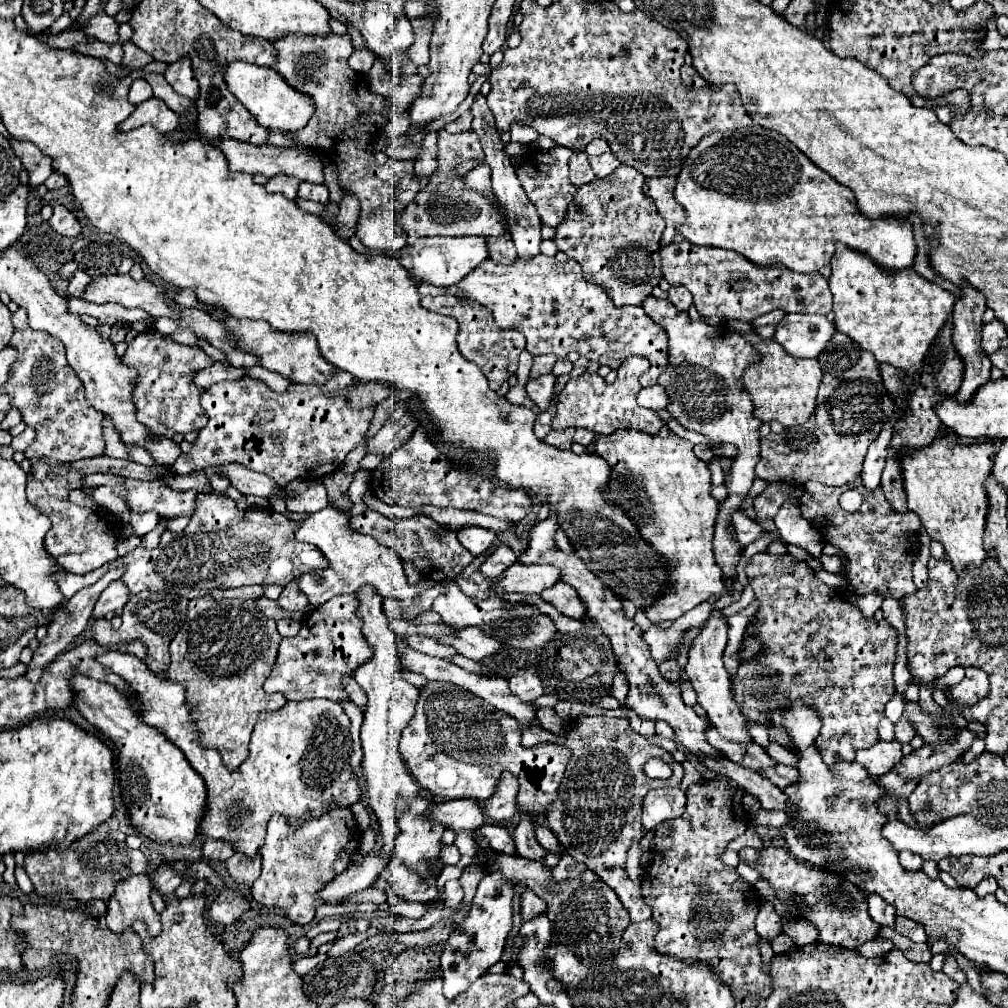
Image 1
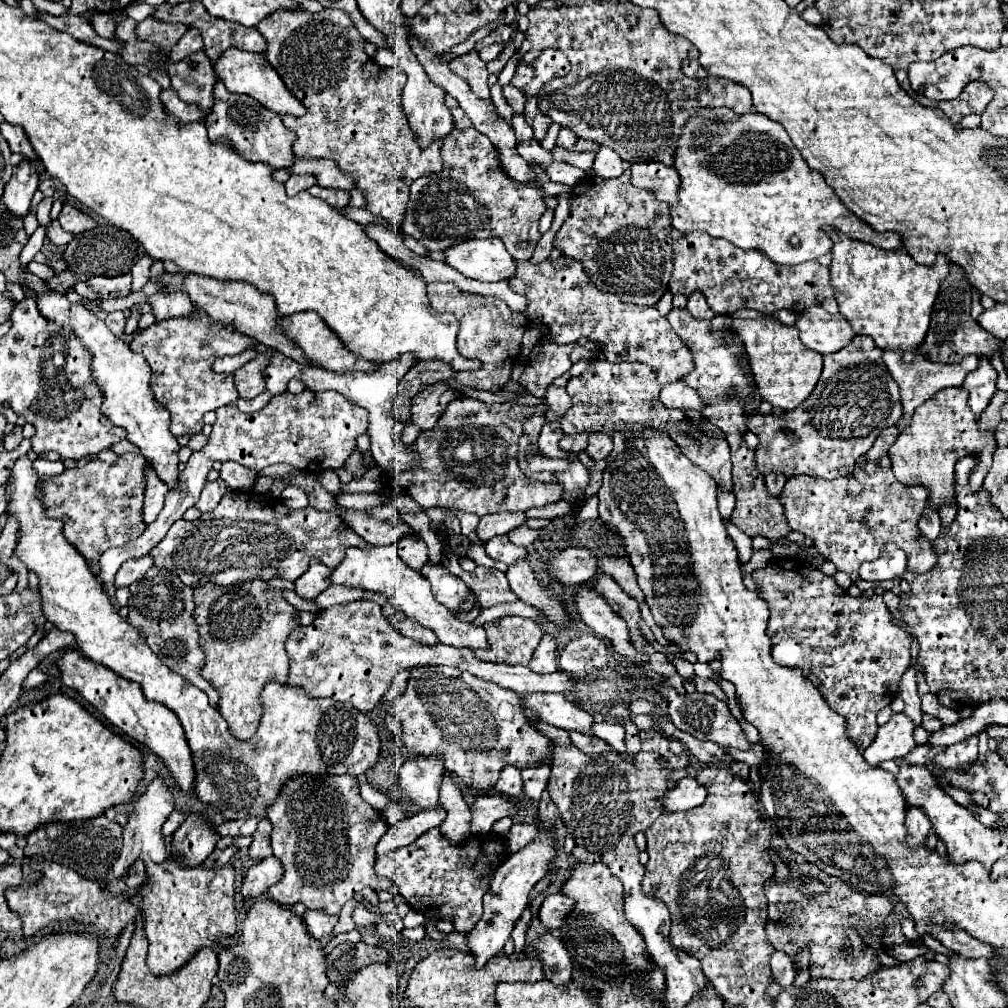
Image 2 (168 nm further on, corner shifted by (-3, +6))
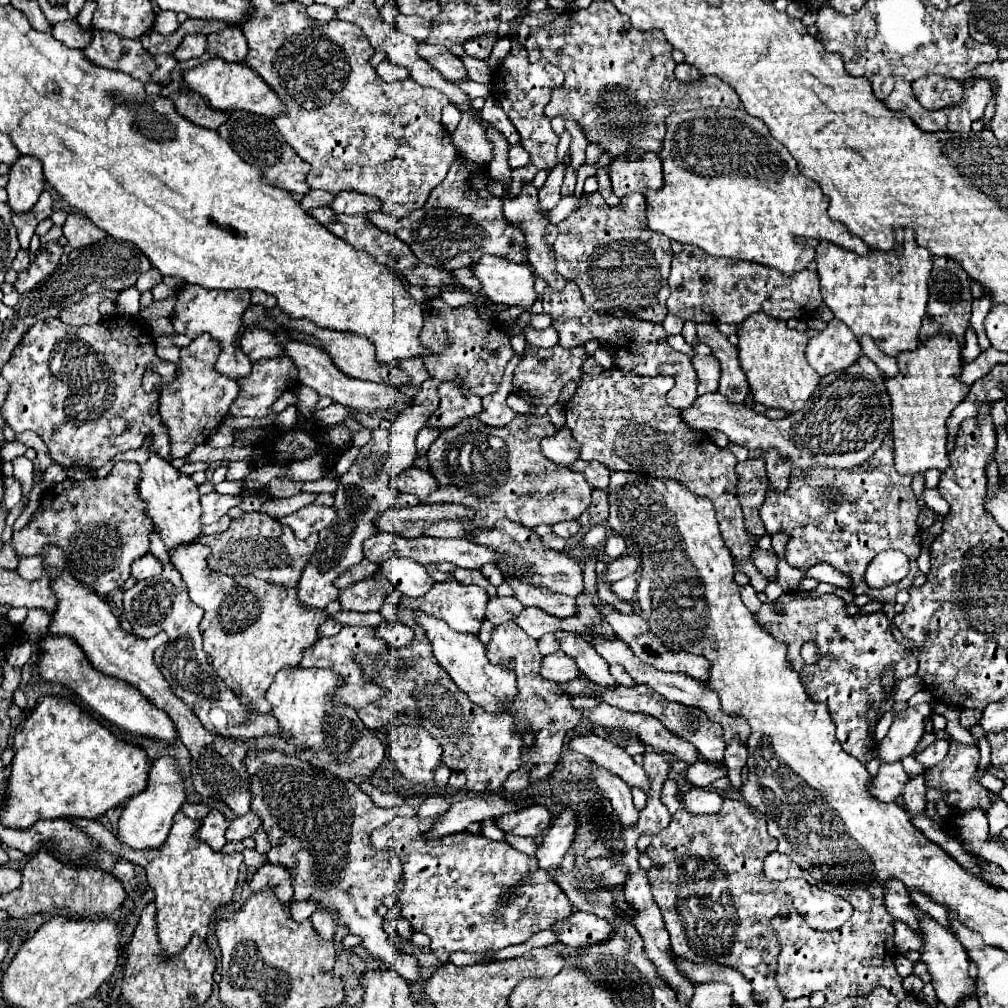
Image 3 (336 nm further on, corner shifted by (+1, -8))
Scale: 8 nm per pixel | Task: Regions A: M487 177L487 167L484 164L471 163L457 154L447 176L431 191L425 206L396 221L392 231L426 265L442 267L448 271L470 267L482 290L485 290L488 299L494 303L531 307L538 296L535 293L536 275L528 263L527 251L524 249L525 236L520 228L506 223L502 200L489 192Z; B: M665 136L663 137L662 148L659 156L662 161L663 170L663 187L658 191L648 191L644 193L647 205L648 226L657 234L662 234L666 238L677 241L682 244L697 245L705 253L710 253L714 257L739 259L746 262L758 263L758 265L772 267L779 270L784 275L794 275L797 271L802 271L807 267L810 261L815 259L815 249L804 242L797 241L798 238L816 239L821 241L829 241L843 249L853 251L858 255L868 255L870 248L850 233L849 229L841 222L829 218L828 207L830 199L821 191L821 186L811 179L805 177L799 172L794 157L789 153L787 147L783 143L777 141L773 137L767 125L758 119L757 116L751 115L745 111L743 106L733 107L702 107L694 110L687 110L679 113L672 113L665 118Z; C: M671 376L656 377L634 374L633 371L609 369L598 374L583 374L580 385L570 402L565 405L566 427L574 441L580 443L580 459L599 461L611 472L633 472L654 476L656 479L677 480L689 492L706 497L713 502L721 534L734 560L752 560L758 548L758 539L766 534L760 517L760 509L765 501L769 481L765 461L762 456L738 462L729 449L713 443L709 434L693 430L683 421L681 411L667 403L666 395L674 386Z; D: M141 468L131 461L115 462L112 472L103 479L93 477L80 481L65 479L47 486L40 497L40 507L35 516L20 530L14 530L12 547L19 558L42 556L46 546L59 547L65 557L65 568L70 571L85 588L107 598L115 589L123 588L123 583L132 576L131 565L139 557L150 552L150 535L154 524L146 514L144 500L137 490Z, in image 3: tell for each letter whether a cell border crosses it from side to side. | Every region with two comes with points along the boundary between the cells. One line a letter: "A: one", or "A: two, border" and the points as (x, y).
A: two, border (527, 262), (515, 262), (509, 258), (487, 253), (470, 268)
B: one
C: two, border (737, 461), (736, 493), (743, 524), (758, 538)
D: one

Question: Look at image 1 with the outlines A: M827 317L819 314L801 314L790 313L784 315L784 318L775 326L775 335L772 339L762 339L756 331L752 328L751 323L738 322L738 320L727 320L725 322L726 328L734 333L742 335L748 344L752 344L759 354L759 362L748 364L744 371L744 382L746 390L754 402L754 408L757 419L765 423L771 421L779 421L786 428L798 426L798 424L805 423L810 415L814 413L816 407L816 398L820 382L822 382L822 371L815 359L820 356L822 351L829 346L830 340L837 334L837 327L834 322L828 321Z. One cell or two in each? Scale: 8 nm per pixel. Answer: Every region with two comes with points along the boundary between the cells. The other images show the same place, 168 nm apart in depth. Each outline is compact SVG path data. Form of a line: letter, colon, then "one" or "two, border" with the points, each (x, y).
A: two, border (773, 338), (793, 356), (812, 358), (814, 360)

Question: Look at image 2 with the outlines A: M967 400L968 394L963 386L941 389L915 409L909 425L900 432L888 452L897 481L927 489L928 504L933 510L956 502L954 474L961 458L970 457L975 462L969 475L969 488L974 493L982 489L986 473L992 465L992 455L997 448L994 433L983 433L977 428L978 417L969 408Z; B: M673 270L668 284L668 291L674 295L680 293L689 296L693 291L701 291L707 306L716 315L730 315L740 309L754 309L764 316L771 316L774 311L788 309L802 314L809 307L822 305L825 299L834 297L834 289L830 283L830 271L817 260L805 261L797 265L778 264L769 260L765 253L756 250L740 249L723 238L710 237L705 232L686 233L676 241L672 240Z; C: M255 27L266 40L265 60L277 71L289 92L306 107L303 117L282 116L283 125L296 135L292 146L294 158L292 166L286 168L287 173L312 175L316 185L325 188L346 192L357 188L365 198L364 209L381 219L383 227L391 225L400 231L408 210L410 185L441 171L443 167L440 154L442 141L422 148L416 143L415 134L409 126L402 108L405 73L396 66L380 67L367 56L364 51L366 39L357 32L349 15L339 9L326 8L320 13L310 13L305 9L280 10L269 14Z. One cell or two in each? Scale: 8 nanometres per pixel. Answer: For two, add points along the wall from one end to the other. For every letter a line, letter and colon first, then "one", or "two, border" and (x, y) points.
A: one
B: one
C: two, border (294, 156), (329, 158), (342, 172), (347, 173), (353, 178), (356, 187)

